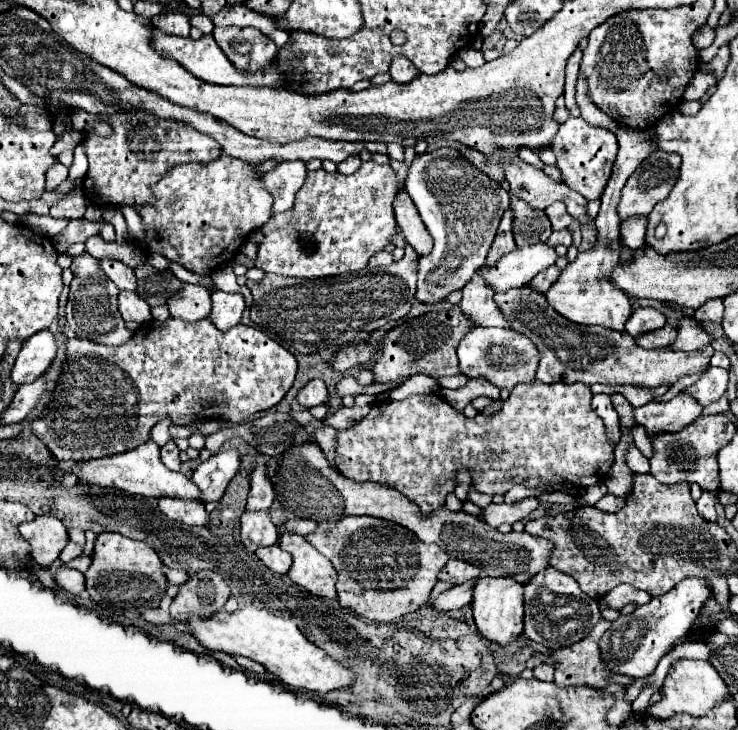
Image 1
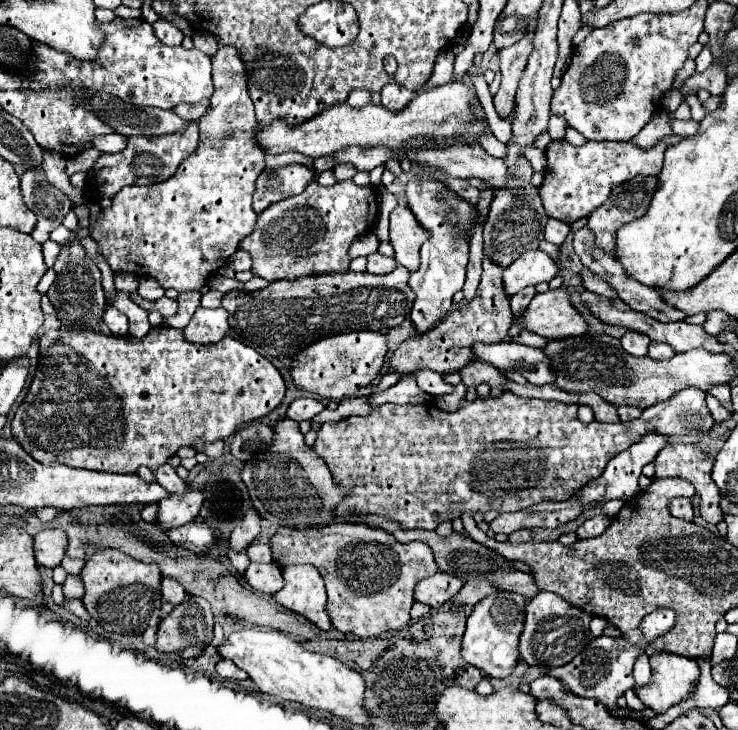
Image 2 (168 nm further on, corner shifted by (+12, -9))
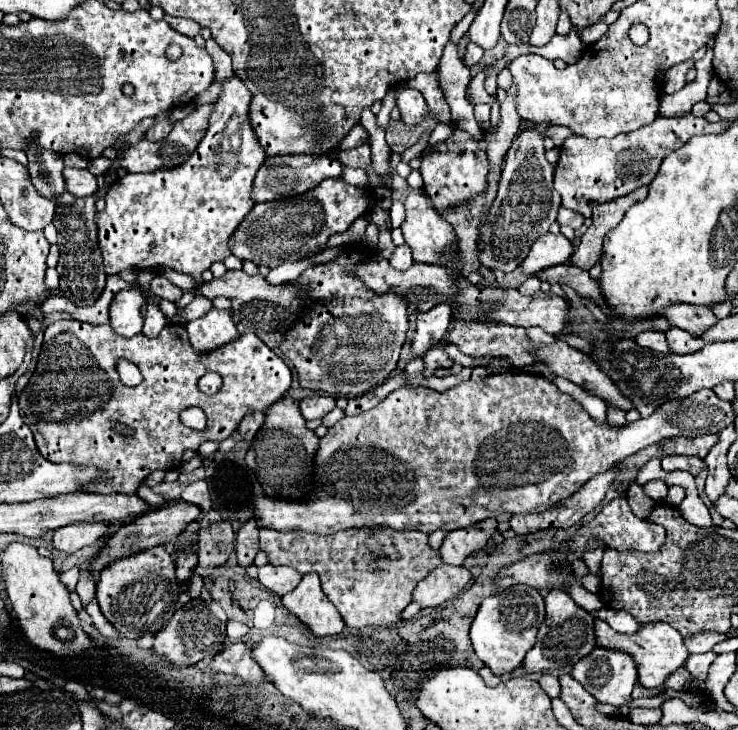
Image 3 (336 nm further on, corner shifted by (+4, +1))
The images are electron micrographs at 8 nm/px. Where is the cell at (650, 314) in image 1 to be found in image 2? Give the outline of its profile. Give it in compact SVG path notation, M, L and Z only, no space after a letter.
M628 330L624 336L622 336L622 348L632 354L632 356L646 356L648 352L648 344L650 344L650 338L640 334L640 332L632 332Z

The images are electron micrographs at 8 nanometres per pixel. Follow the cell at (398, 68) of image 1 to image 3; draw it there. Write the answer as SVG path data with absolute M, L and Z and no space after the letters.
M398 86L396 88L396 106L402 114L402 120L410 126L420 124L422 118L428 112L428 104L424 102L422 92L408 88L408 86Z

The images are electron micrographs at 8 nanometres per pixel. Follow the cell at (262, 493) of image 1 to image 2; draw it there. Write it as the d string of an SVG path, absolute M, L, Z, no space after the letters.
M248 510L230 534L230 548L236 552L246 550L258 536L258 532L260 532L260 516L254 510Z

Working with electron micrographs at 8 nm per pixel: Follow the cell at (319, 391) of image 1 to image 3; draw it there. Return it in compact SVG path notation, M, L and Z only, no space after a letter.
M312 396L312 398L304 398L300 402L300 410L302 416L306 420L314 420L314 418L322 418L326 412L330 412L336 406L336 400L332 396Z

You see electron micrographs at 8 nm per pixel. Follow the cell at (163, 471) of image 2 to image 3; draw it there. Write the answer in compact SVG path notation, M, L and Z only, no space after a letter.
M196 480L196 482L190 482L184 490L182 490L182 496L180 496L184 502L192 502L196 506L200 506L202 510L210 510L212 508L212 502L210 502L210 494L208 494L208 486L204 480Z

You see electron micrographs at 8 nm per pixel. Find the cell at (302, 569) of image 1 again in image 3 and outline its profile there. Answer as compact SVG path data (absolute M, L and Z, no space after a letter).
M316 572L304 574L302 582L288 594L282 596L282 604L296 614L316 636L340 634L344 620L340 618L336 606L322 592Z

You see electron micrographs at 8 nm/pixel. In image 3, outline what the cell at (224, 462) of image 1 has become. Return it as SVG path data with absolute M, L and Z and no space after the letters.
M170 500L168 504L164 504L164 506L160 506L160 508L154 508L154 510L150 510L148 514L142 514L142 516L138 516L138 518L132 520L132 522L126 522L126 524L108 540L110 546L104 546L102 552L100 552L100 556L98 556L94 562L90 562L90 572L92 572L94 580L98 582L98 572L100 572L106 564L118 560L118 558L136 554L136 552L146 550L146 548L152 548L152 546L160 546L160 544L164 544L164 542L174 542L176 536L178 536L192 520L198 520L198 516L200 516L200 508L198 508L198 506L188 504L188 502L182 502L182 500Z

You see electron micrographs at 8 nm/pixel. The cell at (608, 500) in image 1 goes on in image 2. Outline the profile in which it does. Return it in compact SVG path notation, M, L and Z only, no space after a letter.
M594 516L594 518L586 520L586 522L578 528L576 536L578 536L578 538L594 538L594 536L602 534L608 524L610 524L610 518L608 518L608 516Z

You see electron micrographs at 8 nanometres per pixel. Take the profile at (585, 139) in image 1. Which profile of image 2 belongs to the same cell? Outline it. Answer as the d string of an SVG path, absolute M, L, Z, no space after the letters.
M672 134L648 150L642 150L632 142L586 142L582 146L572 146L566 140L550 142L546 148L548 166L540 186L540 196L548 216L566 224L586 218L594 208L606 202L612 188L618 184L624 184L636 176L656 176L662 170L666 148L680 140L682 136Z

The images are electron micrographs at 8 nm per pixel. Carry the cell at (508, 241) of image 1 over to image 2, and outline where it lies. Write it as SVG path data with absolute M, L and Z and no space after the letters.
M484 256L484 272L478 286L478 292L472 300L472 304L462 306L462 310L452 312L452 316L444 318L436 328L422 336L412 336L410 340L402 342L400 348L394 352L390 366L394 372L412 374L422 368L436 370L440 374L456 372L468 362L472 362L472 344L484 342L484 344L498 344L508 338L508 328L512 326L512 310L510 310L510 298L504 296L504 284L502 284L502 268L496 266L492 260Z

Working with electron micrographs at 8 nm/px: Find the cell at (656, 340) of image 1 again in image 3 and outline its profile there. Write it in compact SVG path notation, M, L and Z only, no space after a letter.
M670 328L666 332L666 342L674 354L690 354L690 352L700 350L700 346L704 346L704 342L700 338L692 336L680 328Z

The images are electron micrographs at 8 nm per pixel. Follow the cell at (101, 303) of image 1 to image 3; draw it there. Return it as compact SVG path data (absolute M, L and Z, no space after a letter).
M94 196L76 200L70 206L58 206L54 224L58 228L58 248L60 248L60 260L58 260L58 276L60 276L60 290L68 300L72 300L76 306L92 306L104 286L106 286L106 272L102 264L102 252L98 246L98 228L94 222Z

